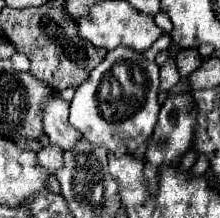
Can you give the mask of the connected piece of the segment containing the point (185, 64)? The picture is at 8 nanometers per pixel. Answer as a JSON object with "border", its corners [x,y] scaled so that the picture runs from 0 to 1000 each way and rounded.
{"border":[[[845,220],[845,229],[818,229],[818,239],[809,239],[800,294],[809,294],[818,349],[864,349],[873,330],[891,330],[891,321],[909,312],[918,257],[909,257],[900,229],[882,229],[882,220]]]}

